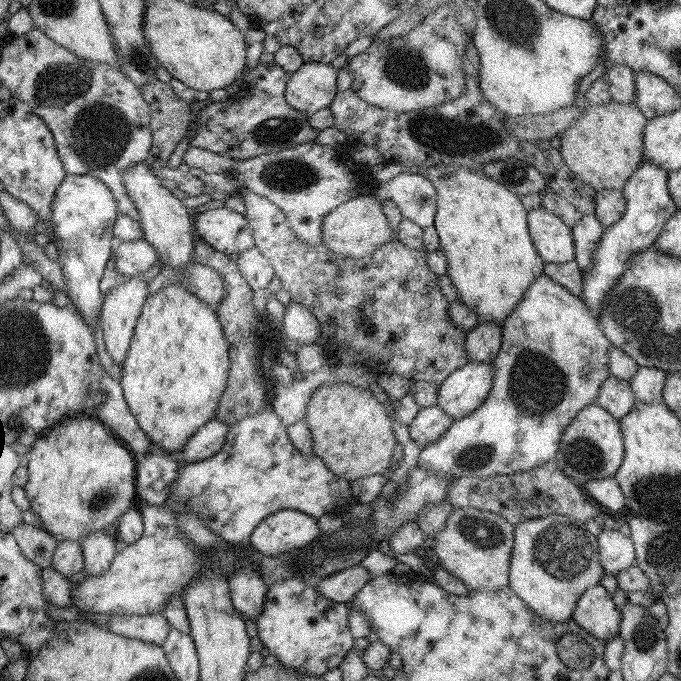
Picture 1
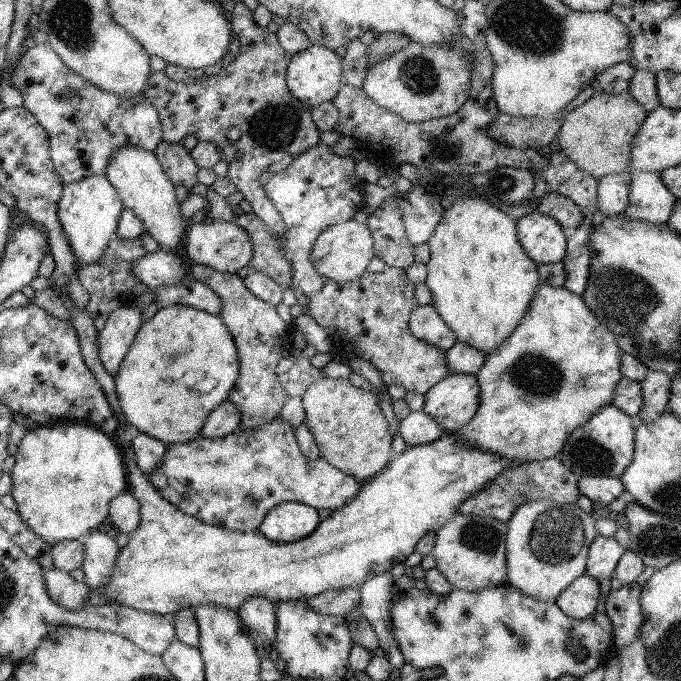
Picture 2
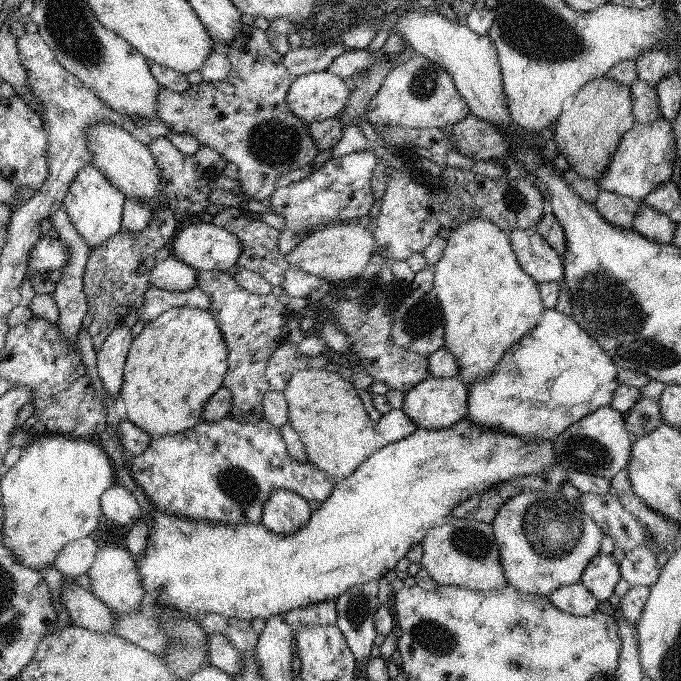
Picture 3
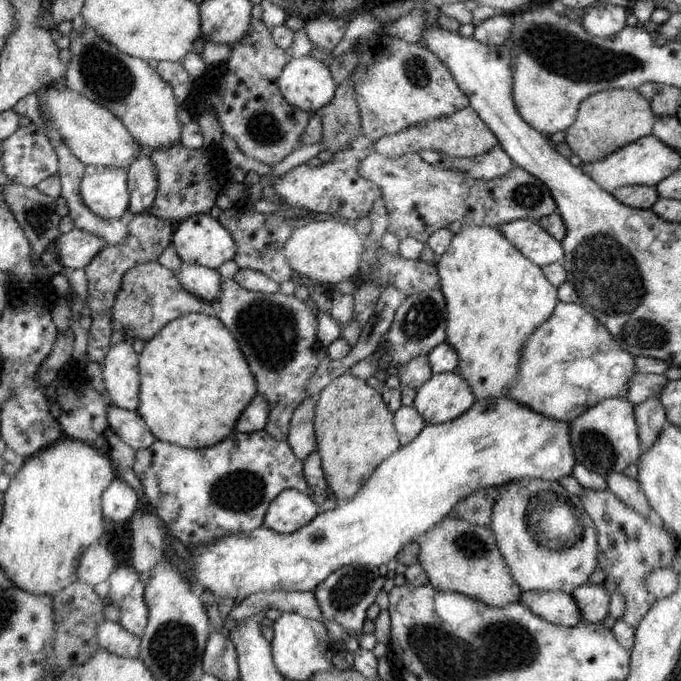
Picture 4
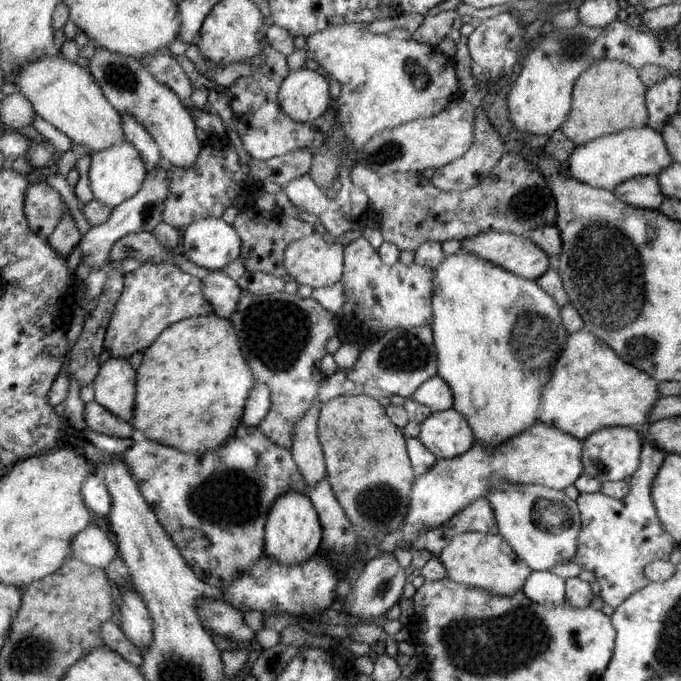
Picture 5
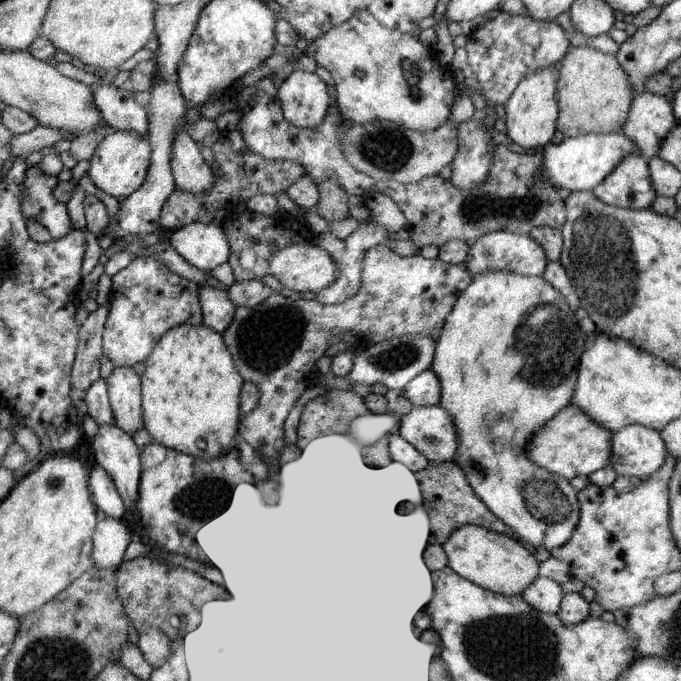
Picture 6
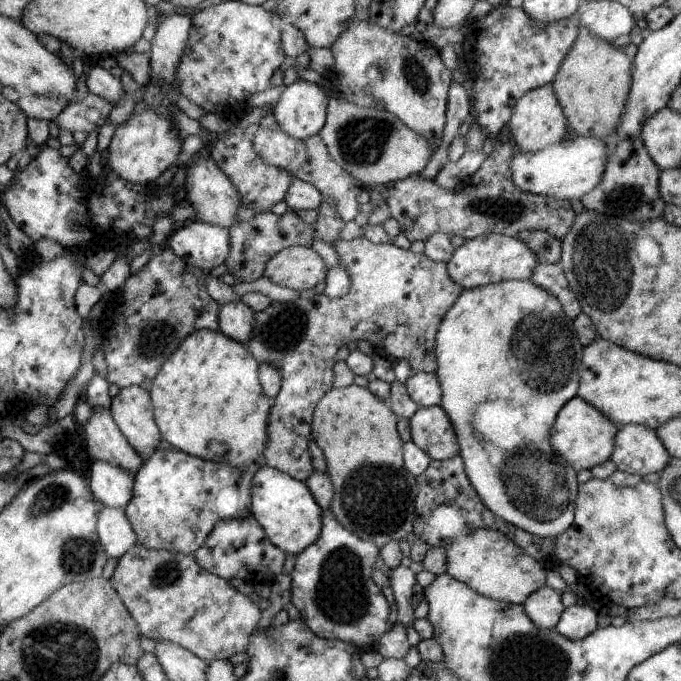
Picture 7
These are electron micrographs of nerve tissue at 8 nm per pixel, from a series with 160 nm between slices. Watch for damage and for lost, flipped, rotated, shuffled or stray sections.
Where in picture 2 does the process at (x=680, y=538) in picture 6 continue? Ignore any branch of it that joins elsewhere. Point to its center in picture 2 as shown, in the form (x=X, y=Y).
(x=670, y=475)

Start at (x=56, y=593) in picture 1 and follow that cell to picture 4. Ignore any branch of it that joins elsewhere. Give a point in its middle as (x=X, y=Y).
(x=113, y=636)

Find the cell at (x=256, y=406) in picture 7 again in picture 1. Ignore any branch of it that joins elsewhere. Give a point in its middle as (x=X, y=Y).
(x=179, y=359)

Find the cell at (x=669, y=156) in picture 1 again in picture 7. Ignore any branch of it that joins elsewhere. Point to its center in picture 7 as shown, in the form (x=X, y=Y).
(x=568, y=170)

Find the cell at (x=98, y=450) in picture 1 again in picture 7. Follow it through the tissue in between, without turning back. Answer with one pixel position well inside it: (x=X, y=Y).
(x=47, y=537)

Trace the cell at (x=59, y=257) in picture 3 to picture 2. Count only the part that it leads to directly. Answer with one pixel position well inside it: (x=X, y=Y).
(x=27, y=247)

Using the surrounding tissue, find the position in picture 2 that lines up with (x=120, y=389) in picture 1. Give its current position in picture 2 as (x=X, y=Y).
(x=113, y=382)

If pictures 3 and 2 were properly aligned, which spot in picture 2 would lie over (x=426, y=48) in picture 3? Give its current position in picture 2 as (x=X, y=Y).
(x=419, y=39)

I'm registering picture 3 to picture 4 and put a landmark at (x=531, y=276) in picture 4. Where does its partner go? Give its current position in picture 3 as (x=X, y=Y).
(x=526, y=292)

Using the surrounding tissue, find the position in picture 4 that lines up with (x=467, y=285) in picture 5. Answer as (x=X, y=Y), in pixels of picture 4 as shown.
(x=481, y=268)

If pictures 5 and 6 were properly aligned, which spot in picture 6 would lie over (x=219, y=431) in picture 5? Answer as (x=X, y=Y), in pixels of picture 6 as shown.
(x=208, y=435)

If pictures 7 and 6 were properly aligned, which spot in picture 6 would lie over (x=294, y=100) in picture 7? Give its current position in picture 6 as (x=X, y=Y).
(x=294, y=94)

